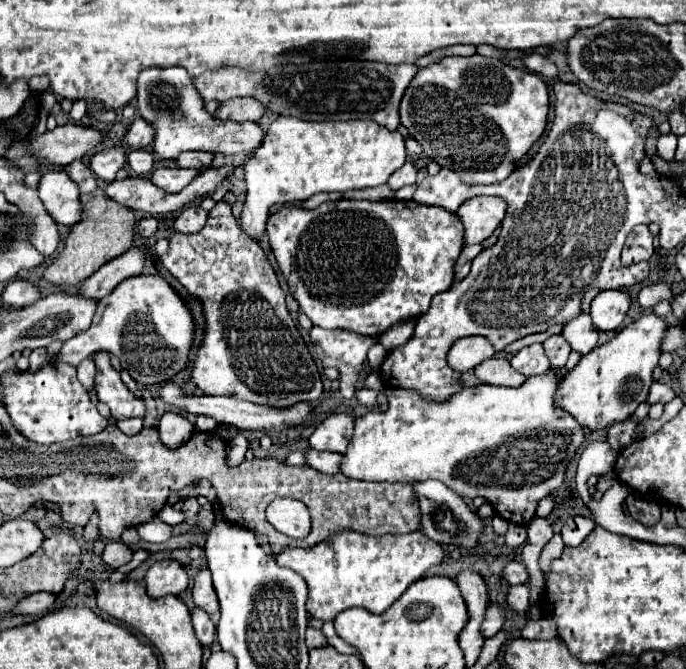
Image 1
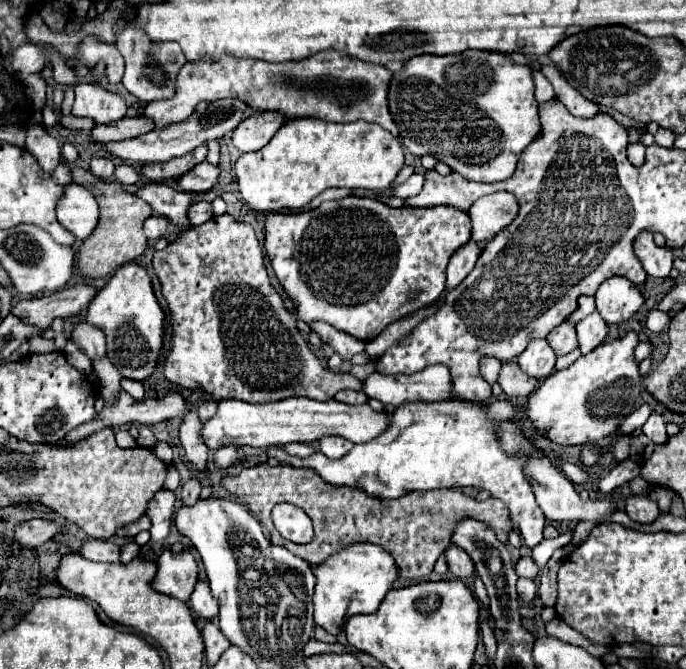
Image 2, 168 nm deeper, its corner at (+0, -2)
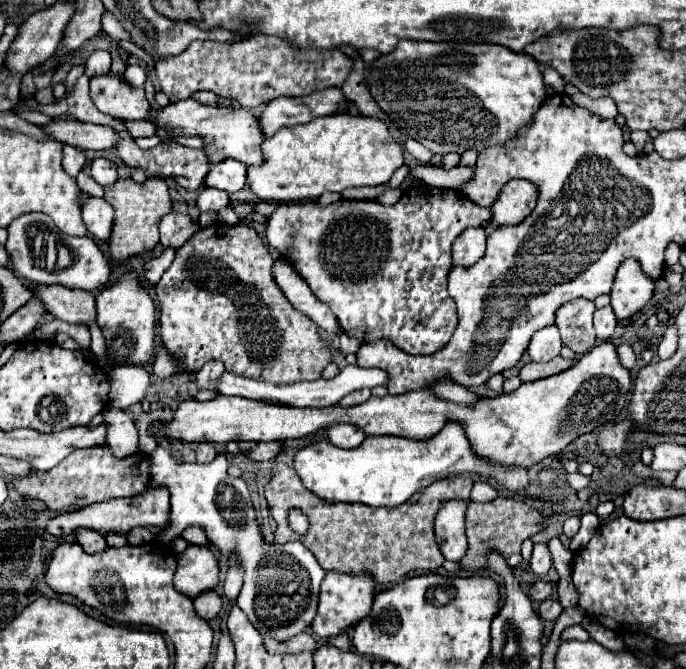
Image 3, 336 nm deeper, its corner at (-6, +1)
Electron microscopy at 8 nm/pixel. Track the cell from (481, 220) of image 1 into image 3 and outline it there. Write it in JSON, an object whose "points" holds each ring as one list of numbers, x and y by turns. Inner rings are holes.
{"points":[[510,180,492,206,492,224,520,224,538,202,538,186,528,180]]}

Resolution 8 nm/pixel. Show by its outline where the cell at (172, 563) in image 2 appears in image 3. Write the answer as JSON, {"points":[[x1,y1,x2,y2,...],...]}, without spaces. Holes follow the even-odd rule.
{"points":[[188,546,178,556,174,586,178,592,196,598,202,592,214,590,220,582,220,564,214,552,206,546]]}

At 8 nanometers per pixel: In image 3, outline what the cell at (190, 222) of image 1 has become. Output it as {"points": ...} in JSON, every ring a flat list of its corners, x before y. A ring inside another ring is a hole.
{"points":[[204,188,196,202,200,212,218,212,220,208,224,208,228,204,230,204,230,194,216,190,216,188]]}

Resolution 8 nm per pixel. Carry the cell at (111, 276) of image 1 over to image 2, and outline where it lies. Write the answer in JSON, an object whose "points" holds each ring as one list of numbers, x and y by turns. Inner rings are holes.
{"points":[[72,285,40,299,18,301,12,307,12,313,20,319,26,319,26,323,34,323,36,327,50,327,54,317,66,319,84,311,96,293,96,285]]}

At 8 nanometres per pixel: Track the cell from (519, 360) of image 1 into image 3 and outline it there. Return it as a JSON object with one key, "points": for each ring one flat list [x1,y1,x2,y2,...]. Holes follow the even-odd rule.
{"points":[[546,326,544,330,540,330,532,336,528,354,530,354,532,362,550,362,552,358,556,358,560,354,560,348,562,348,562,340,560,340,558,328]]}

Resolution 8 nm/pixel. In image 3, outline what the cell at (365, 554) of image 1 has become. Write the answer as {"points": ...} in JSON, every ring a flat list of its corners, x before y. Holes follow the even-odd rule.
{"points":[[326,572,322,584,320,584,320,596,318,596,318,610,310,624,312,632,320,638,330,638,344,634,350,626,358,624,364,616,368,616,374,600,374,580,372,576,340,576]]}

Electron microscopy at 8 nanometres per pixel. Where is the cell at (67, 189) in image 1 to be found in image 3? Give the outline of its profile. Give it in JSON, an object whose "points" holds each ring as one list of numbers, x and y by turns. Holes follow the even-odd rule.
{"points":[[90,198,82,206,82,218,88,232,98,240,108,240,112,234,112,220,114,208,104,198]]}

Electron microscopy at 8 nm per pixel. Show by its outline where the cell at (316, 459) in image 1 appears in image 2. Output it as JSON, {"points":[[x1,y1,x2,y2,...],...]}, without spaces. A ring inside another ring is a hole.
{"points":[[290,443,290,445,284,445,282,447,288,455,294,455,294,457,300,457,300,459,306,459,306,457,310,457,316,449,314,449,314,445,310,445,310,443]]}

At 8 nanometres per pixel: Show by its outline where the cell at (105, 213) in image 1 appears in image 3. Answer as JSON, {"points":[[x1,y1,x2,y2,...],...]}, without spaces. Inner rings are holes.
{"points":[[120,178,110,188,106,188,104,198,114,206,114,212,116,212,114,230,108,240,110,258,126,260,138,254,146,254,160,242,158,224,162,216,172,212,172,200,164,178,148,178,144,184,136,184,130,178]]}

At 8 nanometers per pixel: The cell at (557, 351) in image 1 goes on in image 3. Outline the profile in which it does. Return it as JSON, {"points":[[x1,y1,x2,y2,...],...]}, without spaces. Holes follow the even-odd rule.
{"points":[[580,298,564,304,556,312,556,326,562,334,562,342,578,356,590,352,596,344,596,334,592,326,594,310,594,302]]}

